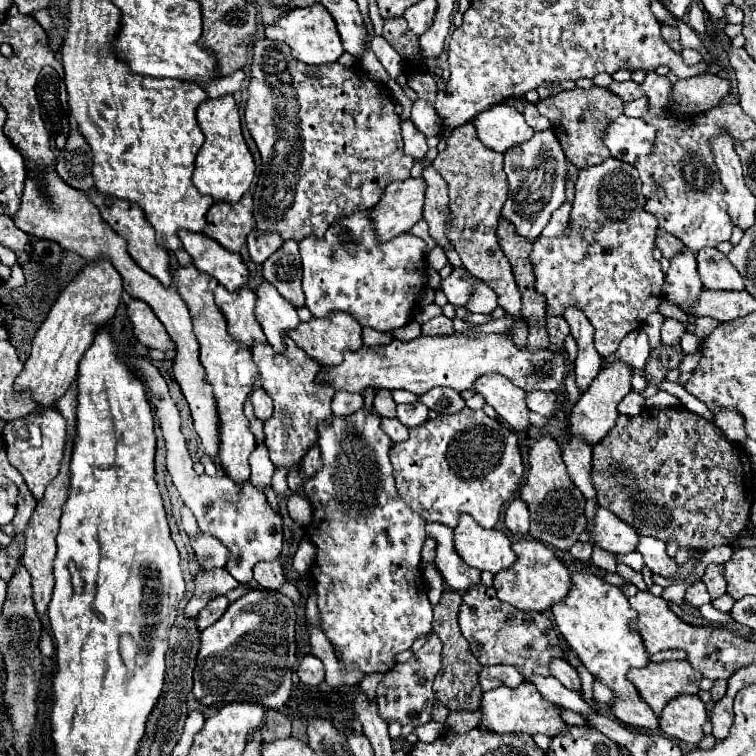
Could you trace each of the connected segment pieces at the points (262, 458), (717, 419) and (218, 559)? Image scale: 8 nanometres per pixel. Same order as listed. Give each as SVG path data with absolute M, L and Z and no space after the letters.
M257 443L255 451L249 455L249 465L251 465L251 483L257 489L263 489L271 483L271 475L273 475L273 463L269 461L269 453L265 443Z
M715 409L713 423L725 433L729 441L744 445L747 435L744 429L744 418L733 409Z
M199 531L197 537L191 539L191 547L193 547L193 557L201 569L225 567L225 563L229 561L229 549L225 549L225 545L209 533Z

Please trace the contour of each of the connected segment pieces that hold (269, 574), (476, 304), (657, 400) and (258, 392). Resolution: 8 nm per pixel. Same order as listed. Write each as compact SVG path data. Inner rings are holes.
M281 557L277 561L261 561L253 567L253 579L267 587L267 589L279 589L285 583L283 577L283 567L281 567Z
M479 283L473 291L473 297L467 301L465 305L471 313L491 313L495 307L497 307L497 297L495 293L485 285L485 283Z
M659 391L657 395L647 399L647 407L657 407L657 409L669 409L669 407L679 407L679 399L667 391Z
M255 389L251 393L251 401L253 401L255 417L261 419L261 421L267 421L271 417L271 413L273 413L273 401L271 401L271 397L263 389Z

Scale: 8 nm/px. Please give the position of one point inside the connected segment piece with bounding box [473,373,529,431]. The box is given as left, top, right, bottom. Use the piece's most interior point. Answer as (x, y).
(508, 400)

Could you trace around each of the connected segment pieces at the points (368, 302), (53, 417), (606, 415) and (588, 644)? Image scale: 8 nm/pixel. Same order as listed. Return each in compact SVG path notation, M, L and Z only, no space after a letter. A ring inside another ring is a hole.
M357 211L331 225L323 239L305 237L299 243L305 307L313 317L345 311L353 315L361 327L373 327L377 331L405 327L415 313L417 295L425 287L423 249L425 241L407 233L397 235L387 243L377 243L369 211Z
M49 409L45 413L31 413L27 417L9 421L7 427L3 429L3 439L7 445L9 461L23 475L29 491L39 501L45 493L45 487L59 473L61 459L65 453L65 441L67 441L67 421L57 409Z
M623 361L605 363L601 367L599 375L593 379L591 387L575 403L571 417L569 417L571 431L581 435L589 445L597 445L609 433L609 429L615 425L615 419L619 415L617 405L631 391L631 377L633 377L633 369L627 363L623 363Z
M581 571L571 573L571 589L565 601L551 607L555 623L569 643L569 647L577 653L583 665L615 693L615 703L611 705L613 715L631 727L637 729L659 729L659 719L653 715L649 705L641 701L637 689L627 681L627 673L631 667L643 667L649 661L649 653L637 633L629 629L629 623L637 617L637 613L629 607L627 597L619 587L609 585L601 577Z

